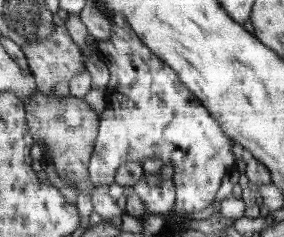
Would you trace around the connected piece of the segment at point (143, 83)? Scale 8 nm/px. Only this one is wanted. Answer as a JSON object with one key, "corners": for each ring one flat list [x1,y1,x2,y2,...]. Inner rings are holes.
{"corners":[[109,16,109,18,111,23,111,34,109,34,109,38,105,38,105,40,97,40,100,52,99,56,110,71,110,81,105,90,107,104,106,109,101,112,100,136,97,136,96,152,93,153,88,168,92,181,96,186,101,186,103,184,111,185,116,181,117,171,119,171,125,164,128,164,129,161,145,162,147,159,158,157,163,162,163,166,172,165,175,170,172,175,176,191,173,209,175,213,179,213,179,215,187,215,189,213,201,211,202,209,207,209,207,207,214,202,213,199,215,199,215,195,217,195,217,189,219,189,219,185,221,185,221,179,223,179,223,177,227,175,227,171,235,165,235,155,233,155,233,151,231,151,234,142,229,139,229,136,225,134,224,131,221,131,222,127,217,125,216,119,209,114,207,107,203,105,200,99,180,81,180,76,176,73,176,70,174,70,172,66,169,66,159,55,154,54,152,50,141,41,140,36,132,30,132,26,130,26,128,22,123,21,123,19,119,20,115,16]]}

